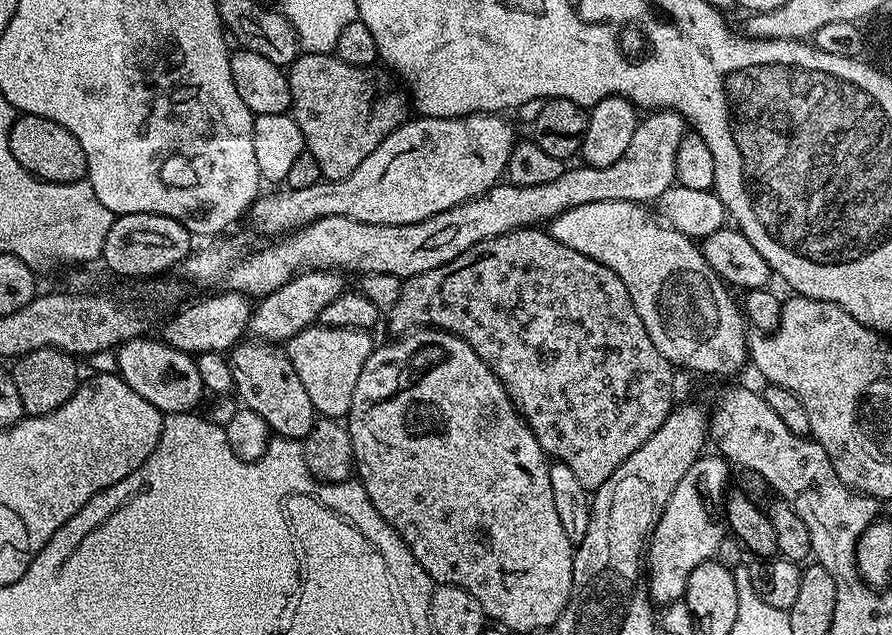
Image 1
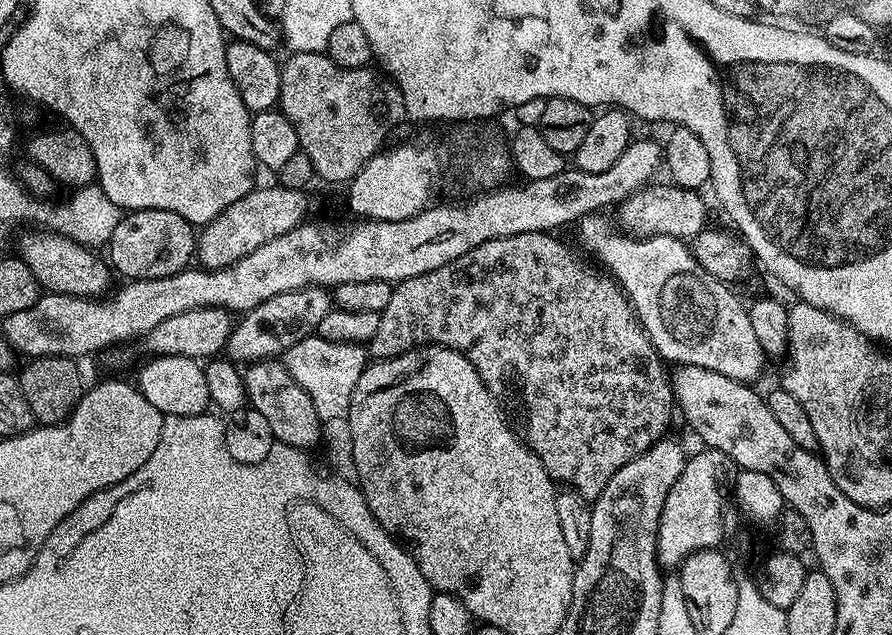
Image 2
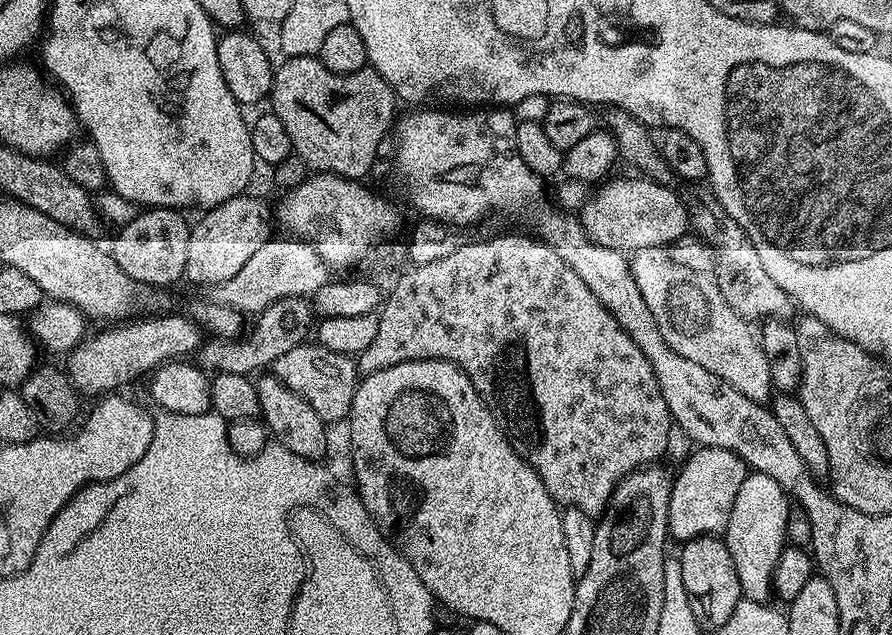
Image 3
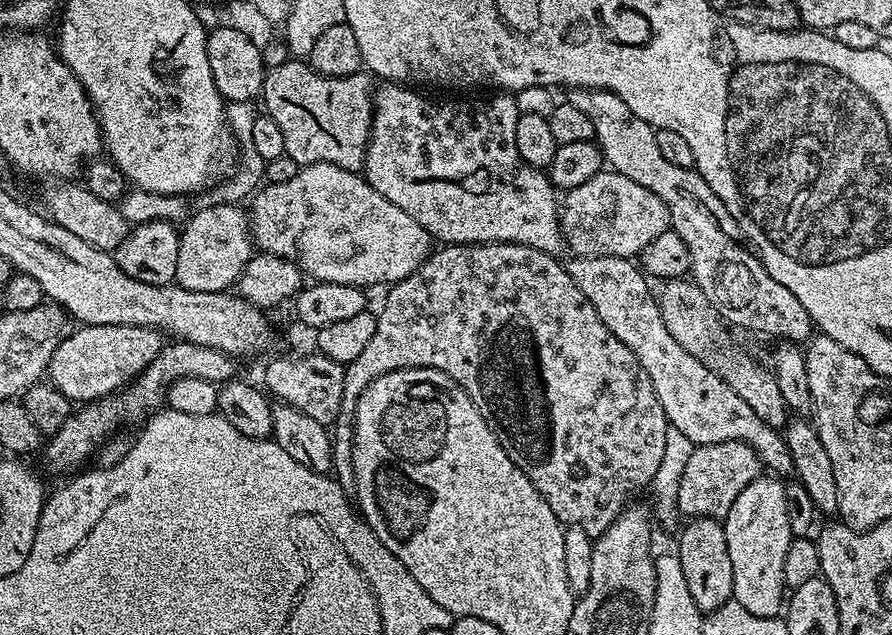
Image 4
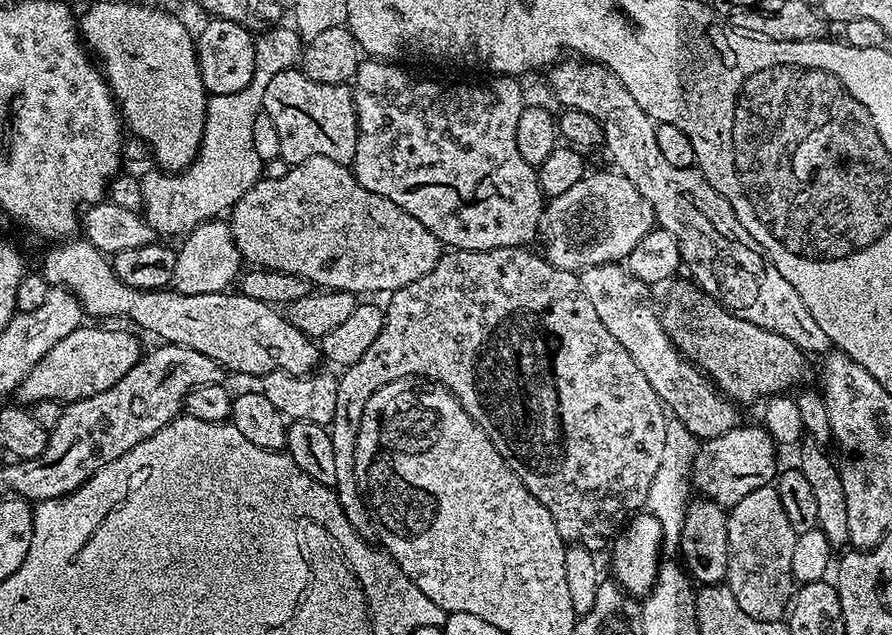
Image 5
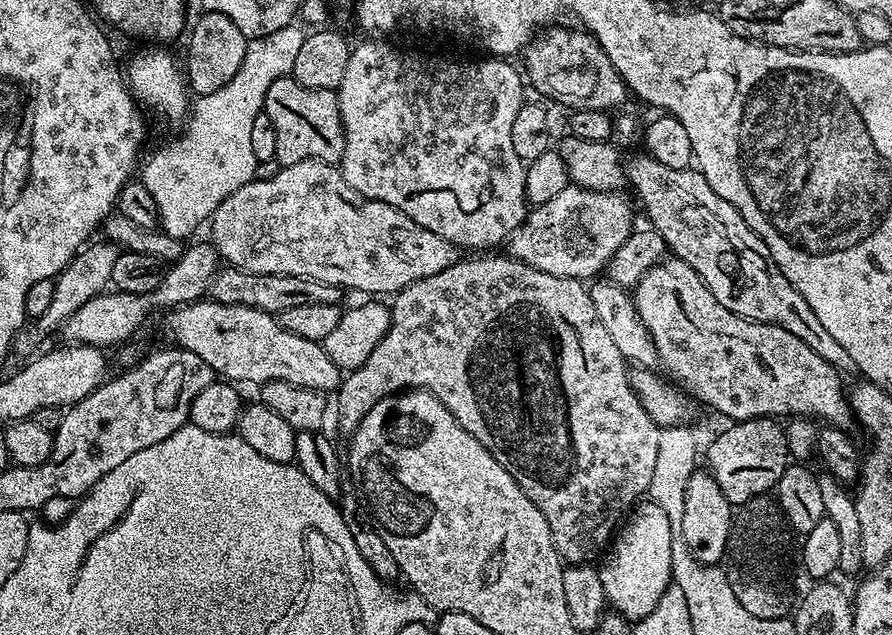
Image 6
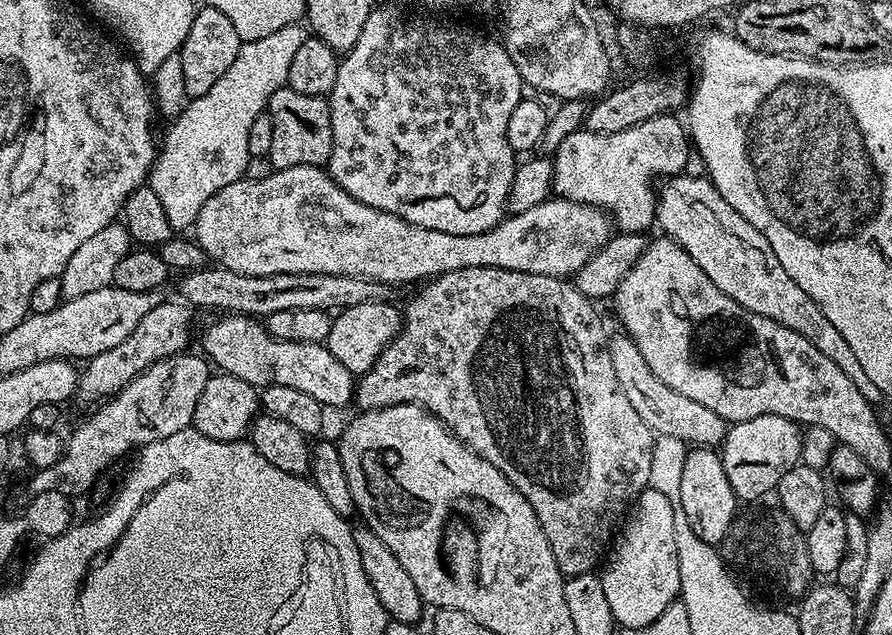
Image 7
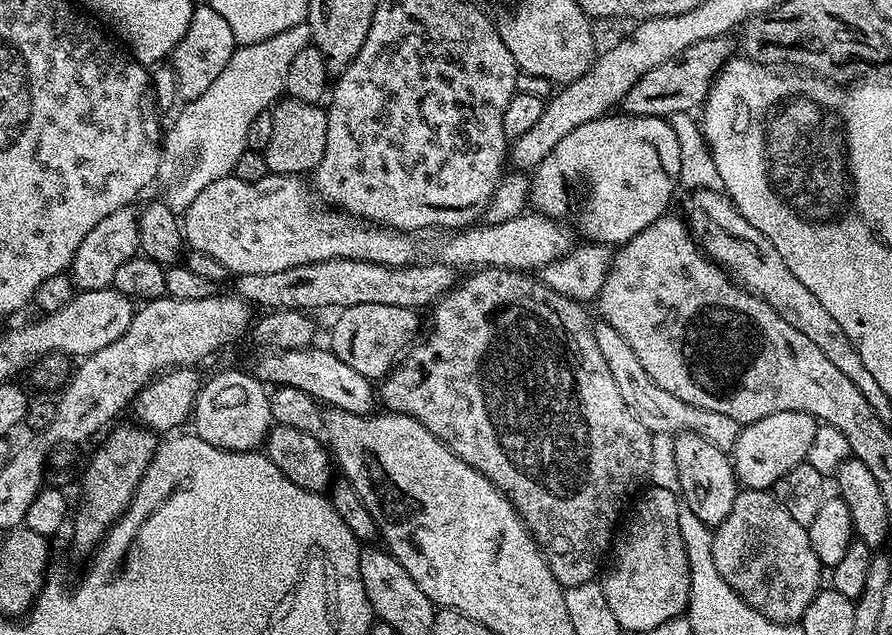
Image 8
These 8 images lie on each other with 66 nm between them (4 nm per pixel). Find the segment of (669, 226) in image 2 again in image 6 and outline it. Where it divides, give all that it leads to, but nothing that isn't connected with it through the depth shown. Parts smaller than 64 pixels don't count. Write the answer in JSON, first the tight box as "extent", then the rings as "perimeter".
{"extent":[506,186,634,282],"perimeter":[[[570,186],[566,190],[562,190],[562,194],[558,194],[555,198],[550,198],[550,202],[546,202],[545,204],[535,205],[535,207],[533,207],[531,211],[529,211],[528,215],[524,217],[524,221],[520,223],[520,226],[518,228],[515,228],[515,230],[512,231],[512,235],[508,237],[506,241],[507,255],[512,256],[515,260],[521,260],[523,264],[525,264],[526,266],[530,266],[534,270],[542,270],[546,274],[554,274],[555,276],[561,276],[562,278],[570,278],[571,280],[578,280],[581,282],[591,281],[593,278],[596,278],[596,277],[591,278],[591,276],[596,276],[599,274],[599,272],[601,275],[601,273],[603,273],[605,269],[607,269],[608,264],[609,262],[611,262],[612,256],[614,255],[614,253],[616,253],[616,251],[620,249],[620,247],[622,246],[622,242],[626,242],[626,238],[634,230],[634,223],[632,224],[632,208],[630,205],[628,205],[627,198],[624,196],[619,196],[618,192],[619,191],[616,191],[616,190],[613,190],[611,192],[595,192],[594,190],[590,190],[589,188],[578,188],[575,186]]]}

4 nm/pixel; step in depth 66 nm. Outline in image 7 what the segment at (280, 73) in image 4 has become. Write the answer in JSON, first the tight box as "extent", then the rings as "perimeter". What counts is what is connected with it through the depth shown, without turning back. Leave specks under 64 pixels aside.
{"extent":[266,86,332,169],"perimeter":[[[285,86],[270,94],[266,111],[270,114],[270,122],[274,122],[274,139],[270,141],[267,156],[275,169],[327,165],[332,153],[332,127],[325,97],[298,94],[298,90]]]}

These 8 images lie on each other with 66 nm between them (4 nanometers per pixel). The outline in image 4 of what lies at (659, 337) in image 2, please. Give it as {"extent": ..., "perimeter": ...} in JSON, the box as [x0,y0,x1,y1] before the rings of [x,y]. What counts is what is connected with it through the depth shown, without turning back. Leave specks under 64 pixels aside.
{"extent":[658,278,790,429],"perimeter":[[[688,278],[669,280],[663,288],[664,293],[658,296],[662,322],[666,322],[666,330],[674,334],[674,342],[678,342],[686,354],[694,354],[702,366],[714,370],[714,374],[718,374],[718,378],[722,378],[722,382],[726,382],[726,386],[730,386],[730,390],[734,390],[742,402],[747,402],[750,410],[754,410],[754,414],[758,414],[766,426],[783,429],[790,419],[790,413],[776,385],[776,377],[765,365],[763,368],[758,361],[751,360],[732,341],[733,333],[726,327],[725,321],[720,319],[719,311],[706,298],[706,294],[702,294],[700,287]]]}

